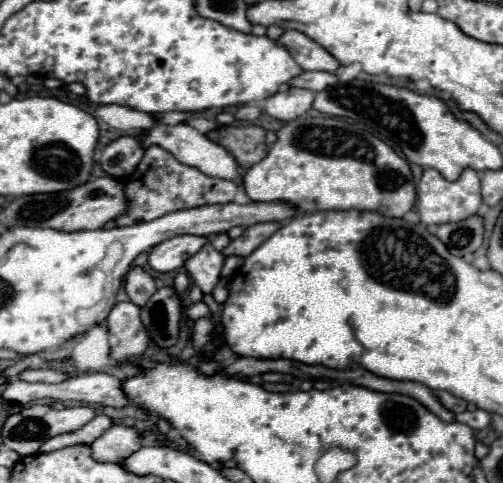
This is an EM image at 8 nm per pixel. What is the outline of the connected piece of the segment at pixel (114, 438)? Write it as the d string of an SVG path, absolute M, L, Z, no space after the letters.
M114 424L94 444L90 444L90 448L92 448L92 456L98 462L122 464L124 458L128 458L130 454L142 448L142 434L136 428Z

